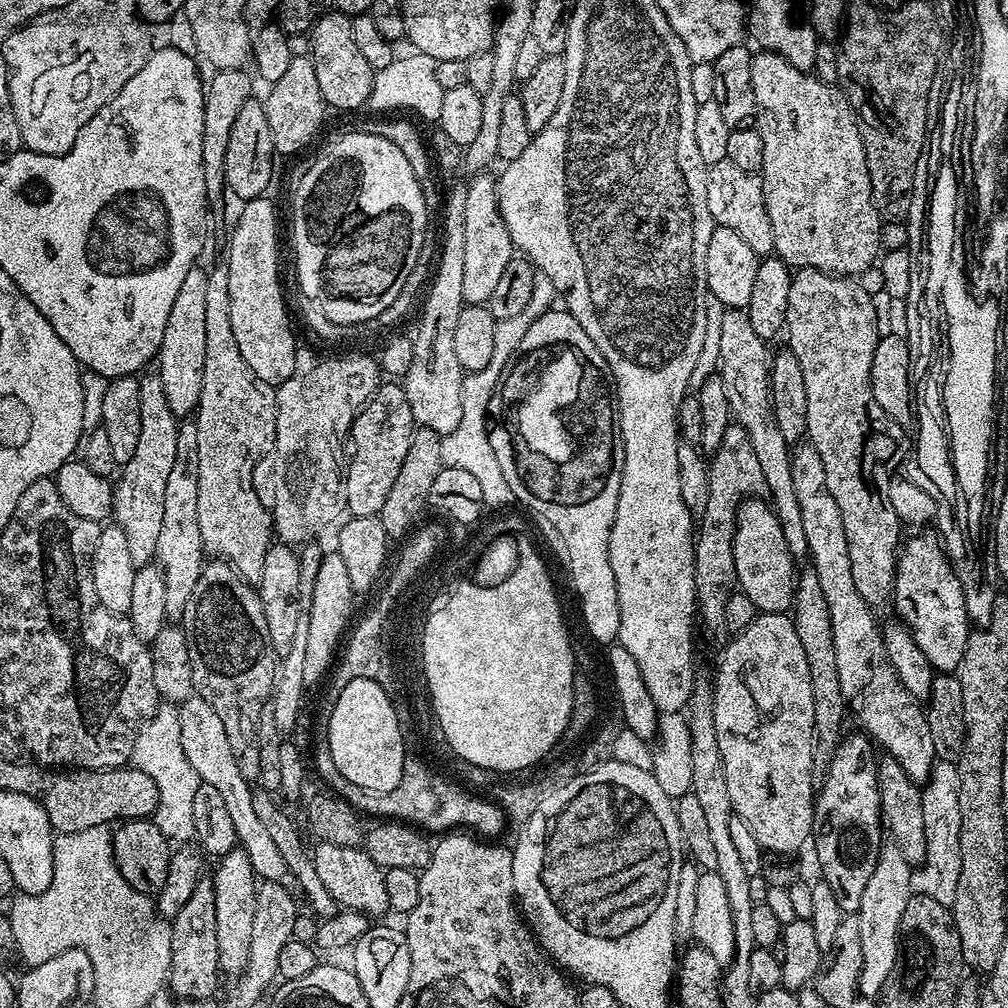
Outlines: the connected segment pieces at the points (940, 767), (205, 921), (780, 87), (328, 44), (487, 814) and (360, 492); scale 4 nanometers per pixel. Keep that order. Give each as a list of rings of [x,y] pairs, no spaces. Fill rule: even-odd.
[[[937,759],[930,778],[922,785],[922,818],[926,825],[926,858],[912,873],[912,890],[917,896],[934,898],[934,902],[952,905],[958,890],[958,874],[962,866],[960,835],[962,834],[962,810],[958,806],[958,770],[956,760]]]
[[[202,878],[198,886],[194,886],[194,894],[178,910],[176,916],[171,917],[172,925],[172,970],[168,974],[167,983],[172,984],[172,988],[177,993],[177,997],[185,1000],[206,1000],[217,995],[216,983],[222,980],[220,970],[220,955],[218,954],[218,922],[214,918],[214,908],[216,906],[216,886],[211,879]]]
[[[757,51],[752,58],[750,74],[754,82],[754,102],[757,110],[754,124],[762,138],[762,166],[759,175],[764,181],[764,197],[766,198],[766,210],[770,214],[770,227],[774,229],[775,255],[784,260],[792,270],[813,268],[819,272],[830,272],[834,276],[859,277],[861,275],[859,272],[866,271],[872,263],[873,267],[881,255],[880,229],[882,217],[872,201],[872,187],[866,166],[864,139],[860,133],[860,121],[857,120],[855,112],[852,111],[850,102],[836,84],[828,84],[814,74],[800,72],[794,66],[790,66],[790,62],[786,62],[786,58],[782,58],[773,52]]]
[[[329,10],[325,12],[322,18],[318,18],[318,22],[314,22],[311,32],[307,33],[310,42],[311,57],[314,62],[314,74],[318,74],[318,86],[322,90],[322,98],[325,105],[329,109],[341,108],[344,112],[352,112],[355,108],[365,107],[372,93],[372,78],[374,69],[370,66],[370,62],[366,62],[366,57],[359,52],[354,37],[350,31],[350,22],[352,17],[347,12],[339,10]]]
[[[324,744],[314,746],[316,755],[316,772],[325,780],[327,787],[336,795],[351,804],[357,812],[376,816],[372,818],[391,818],[397,822],[407,822],[429,833],[444,834],[449,830],[471,830],[484,838],[496,838],[505,831],[506,819],[499,803],[483,800],[480,796],[471,796],[463,792],[456,784],[443,780],[438,773],[433,772],[429,765],[416,768],[416,764],[408,764],[407,772],[402,774],[402,782],[389,792],[366,790],[362,786],[354,786],[338,766],[334,766],[334,758],[330,754],[330,746]],[[473,828],[473,829],[472,829]],[[432,831],[432,832],[431,832]]]
[[[396,382],[381,383],[352,423],[344,474],[347,511],[351,515],[379,516],[394,487],[394,478],[398,478],[398,470],[402,470],[402,462],[406,462],[413,427],[410,402],[406,402],[403,387]]]

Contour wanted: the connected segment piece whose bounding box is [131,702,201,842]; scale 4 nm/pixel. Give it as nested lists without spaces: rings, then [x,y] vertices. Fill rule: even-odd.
[[[164,702],[157,708],[155,716],[141,727],[132,747],[131,763],[138,770],[150,774],[158,786],[160,801],[154,813],[156,824],[162,834],[176,842],[188,842],[195,837],[194,793],[200,785],[200,776],[186,758],[182,748],[182,730],[178,726],[179,711]]]

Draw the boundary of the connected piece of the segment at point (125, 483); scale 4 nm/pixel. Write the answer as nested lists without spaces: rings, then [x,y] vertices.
[[[148,370],[139,377],[138,395],[141,399],[142,426],[138,433],[138,447],[134,455],[119,469],[112,494],[111,519],[126,534],[130,558],[138,566],[156,560],[158,533],[162,530],[162,513],[165,512],[166,482],[174,466],[174,453],[178,446],[178,418],[166,402],[162,378]]]

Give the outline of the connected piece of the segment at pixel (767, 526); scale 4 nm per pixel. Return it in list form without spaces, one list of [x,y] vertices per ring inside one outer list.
[[[749,498],[736,511],[736,533],[734,534],[734,570],[739,591],[754,601],[757,613],[787,613],[792,607],[796,593],[797,561],[778,522],[771,503],[760,498]]]

